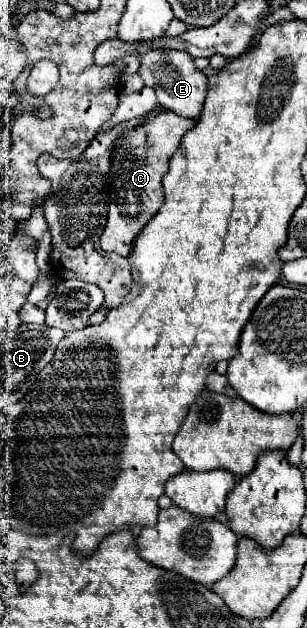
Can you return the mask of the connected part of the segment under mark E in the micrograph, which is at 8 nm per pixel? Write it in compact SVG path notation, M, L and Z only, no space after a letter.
M155 50L147 52L141 58L139 76L145 80L145 86L151 86L157 92L157 100L163 108L179 112L183 118L197 120L203 110L203 100L207 96L207 76L199 72L193 64L193 58L187 52L179 50Z

